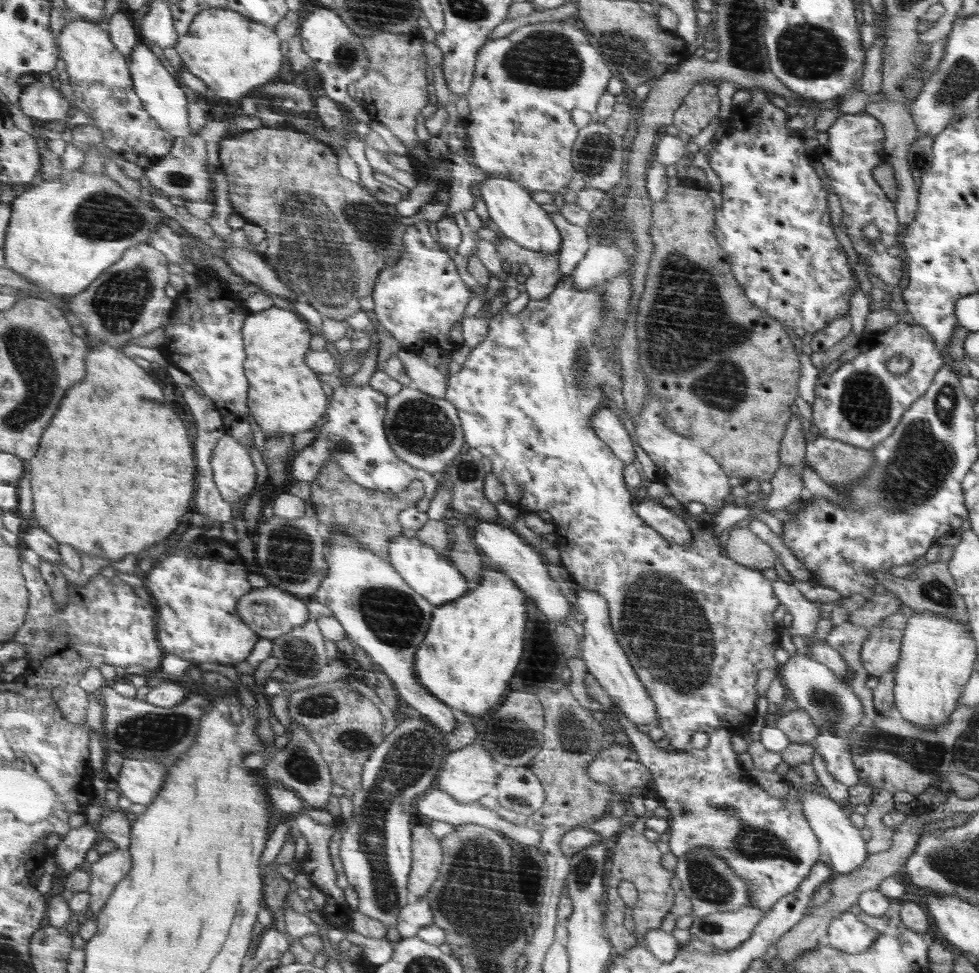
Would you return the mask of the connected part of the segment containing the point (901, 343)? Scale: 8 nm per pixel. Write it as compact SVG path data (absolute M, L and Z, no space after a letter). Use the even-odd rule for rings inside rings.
M899 321L892 328L878 332L870 350L861 351L830 375L820 373L815 383L816 399L812 403L812 423L820 430L818 436L871 450L892 435L906 410L926 393L943 362L934 339L922 325ZM894 356L910 358L908 372L898 374L886 369L888 360Z

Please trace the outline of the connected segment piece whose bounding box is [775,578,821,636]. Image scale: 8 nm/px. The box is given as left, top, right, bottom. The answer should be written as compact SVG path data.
M777 578L775 582L775 595L783 601L788 614L792 614L793 620L789 627L782 630L791 636L811 636L817 634L816 626L821 619L820 606L806 599L793 584L786 583Z

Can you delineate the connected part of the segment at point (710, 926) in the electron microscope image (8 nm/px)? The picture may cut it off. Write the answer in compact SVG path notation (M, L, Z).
M745 906L736 912L693 918L689 931L700 942L711 945L717 951L726 952L747 942L763 916L764 913L759 908Z

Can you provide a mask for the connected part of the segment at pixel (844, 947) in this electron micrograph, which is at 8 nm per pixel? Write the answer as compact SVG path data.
M851 910L836 916L829 925L824 943L841 953L852 955L864 953L879 936L875 929L870 928Z

